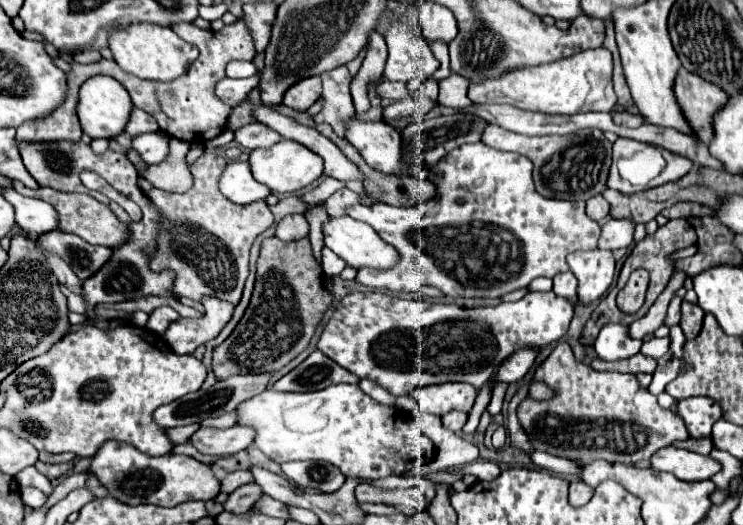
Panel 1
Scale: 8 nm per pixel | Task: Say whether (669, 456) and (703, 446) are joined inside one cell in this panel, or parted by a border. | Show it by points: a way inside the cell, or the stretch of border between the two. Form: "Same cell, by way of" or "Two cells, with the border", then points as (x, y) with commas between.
Two cells, with the border (673, 445), (674, 447), (680, 449), (687, 449), (688, 451), (693, 451), (694, 453), (700, 455), (709, 456)

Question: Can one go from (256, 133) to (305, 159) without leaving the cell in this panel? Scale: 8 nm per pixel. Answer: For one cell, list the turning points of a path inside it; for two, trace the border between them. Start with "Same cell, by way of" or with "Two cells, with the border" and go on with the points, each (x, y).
Two cells, with the border (248, 152), (252, 152), (254, 149), (259, 148), (273, 147), (276, 143), (279, 143), (283, 138)

